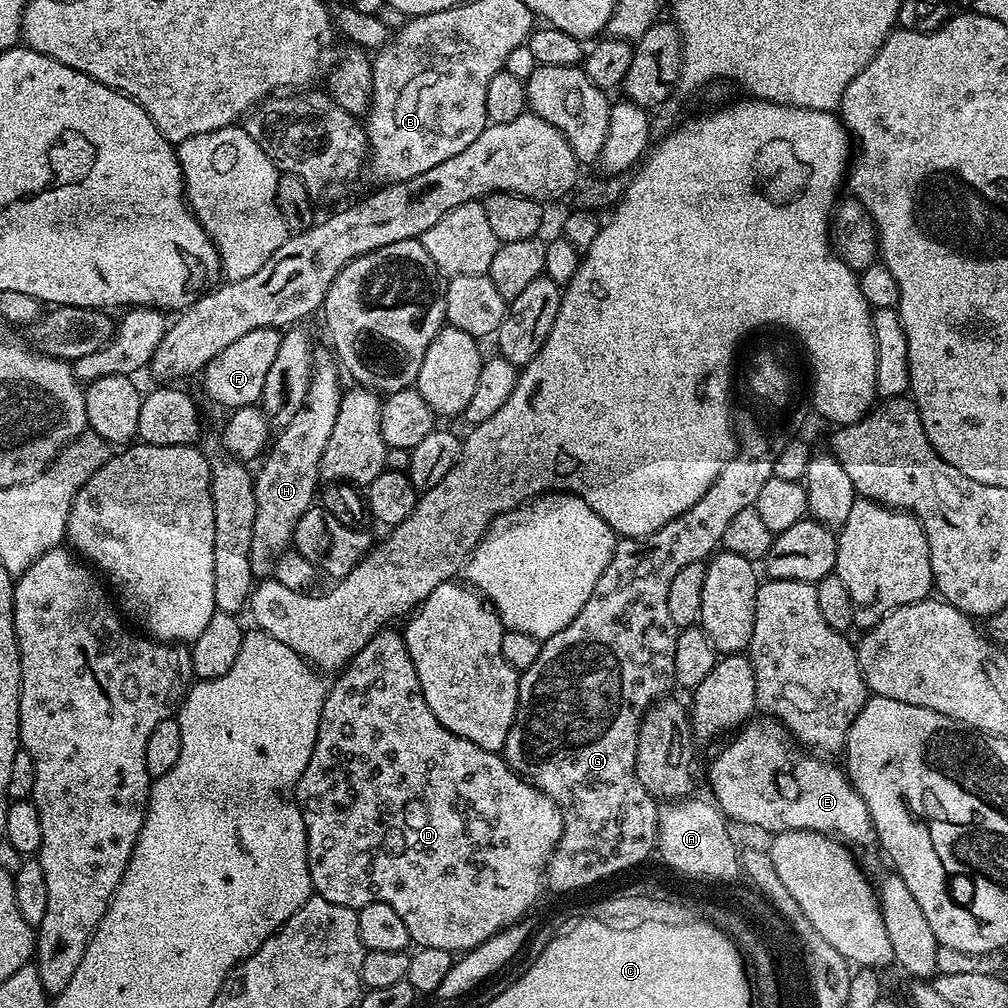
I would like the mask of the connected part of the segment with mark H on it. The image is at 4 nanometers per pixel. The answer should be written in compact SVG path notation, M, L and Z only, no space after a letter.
M324 360L321 364L319 361L313 367L312 381L302 410L294 414L294 418L277 435L280 436L277 440L275 437L274 443L263 457L265 460L260 473L255 473L254 534L250 534L250 566L253 577L268 578L275 573L276 559L289 551L298 518L302 518L305 510L313 507L317 499L318 485L322 480L322 450L326 450L326 442L330 442L330 430L334 430L334 418L338 418L342 395L341 373L337 365L329 360Z

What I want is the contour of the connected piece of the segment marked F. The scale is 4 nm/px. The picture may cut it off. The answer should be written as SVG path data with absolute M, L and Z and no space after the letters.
M259 328L230 342L230 346L226 346L226 350L222 350L222 354L214 357L202 370L205 394L214 403L221 404L224 410L259 405L262 385L266 383L266 374L278 355L281 335L281 329L278 328Z

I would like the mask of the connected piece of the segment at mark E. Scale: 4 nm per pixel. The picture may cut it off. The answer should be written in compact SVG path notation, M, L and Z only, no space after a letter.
M749 719L708 768L711 799L729 821L761 828L767 834L806 830L835 838L841 845L873 843L866 802L854 790L845 769L809 754L789 736L779 720Z

